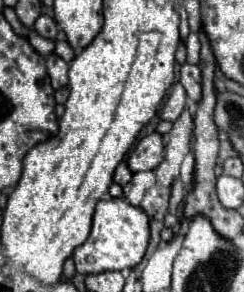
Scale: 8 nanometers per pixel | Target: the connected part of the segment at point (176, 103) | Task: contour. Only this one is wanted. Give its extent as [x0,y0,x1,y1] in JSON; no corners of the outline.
[160,83,186,121]

